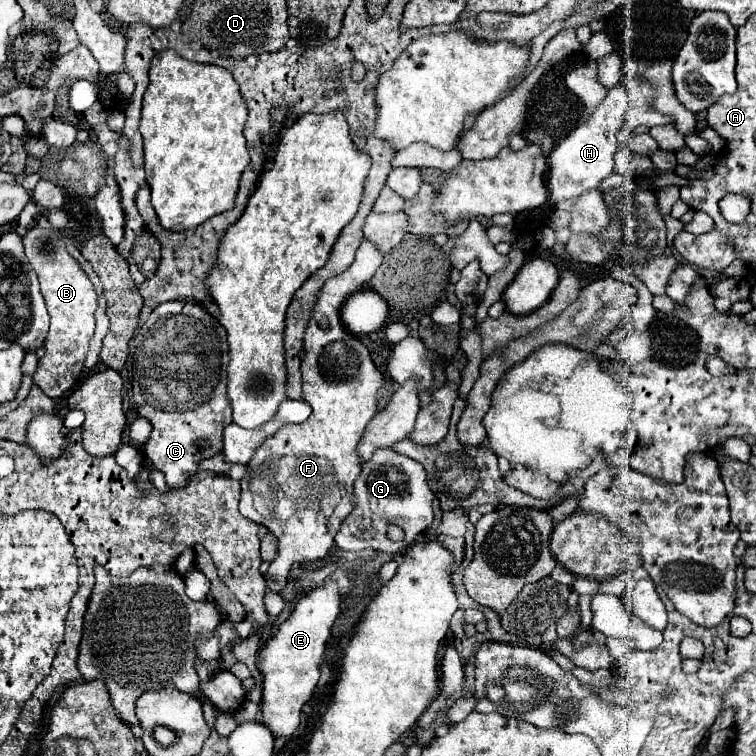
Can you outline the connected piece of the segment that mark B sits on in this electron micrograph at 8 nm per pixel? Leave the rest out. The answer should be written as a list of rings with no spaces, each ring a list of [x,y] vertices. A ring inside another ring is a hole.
[[[31,228],[23,236],[25,256],[29,258],[29,264],[37,272],[41,294],[45,298],[49,316],[51,316],[51,328],[45,340],[45,356],[39,360],[39,368],[33,374],[33,382],[51,398],[59,398],[67,394],[71,388],[75,388],[83,362],[89,350],[89,340],[95,330],[95,308],[97,308],[97,294],[87,278],[87,274],[79,268],[77,260],[65,250],[63,240],[57,236],[55,230],[43,230],[43,228]]]

